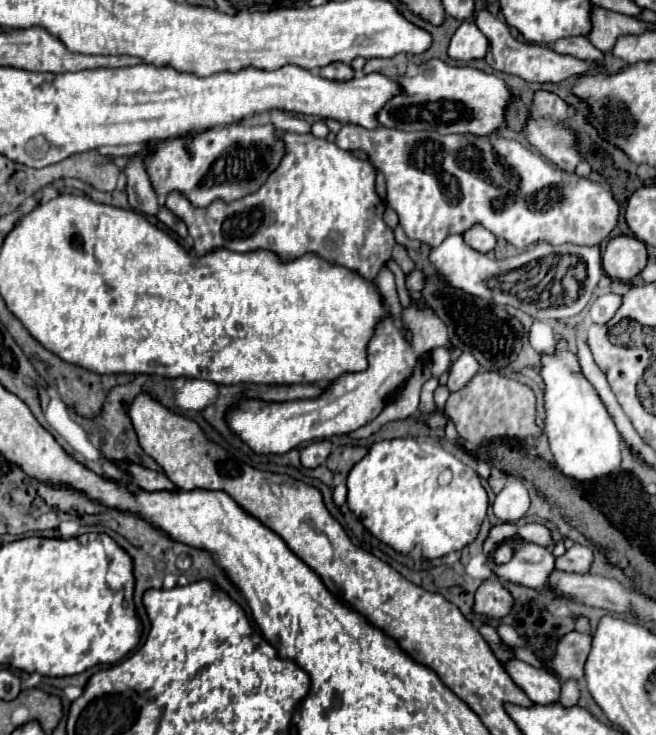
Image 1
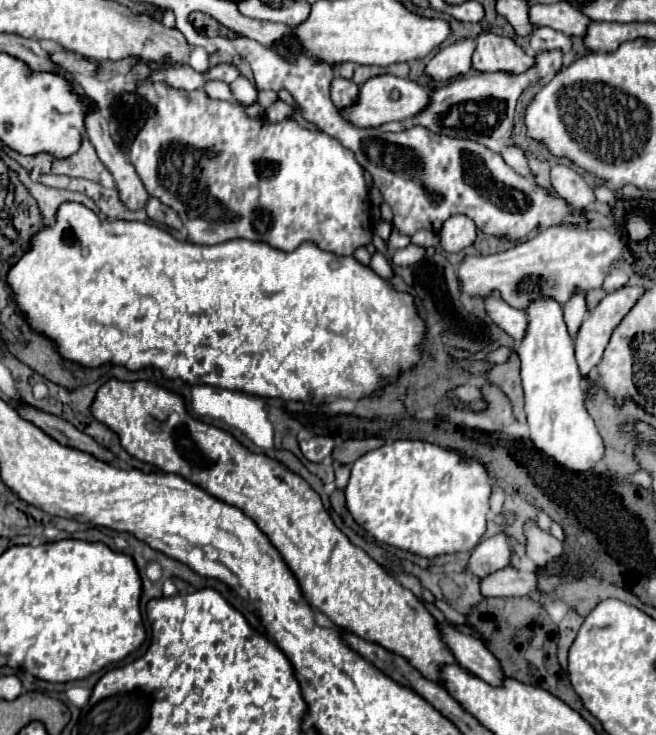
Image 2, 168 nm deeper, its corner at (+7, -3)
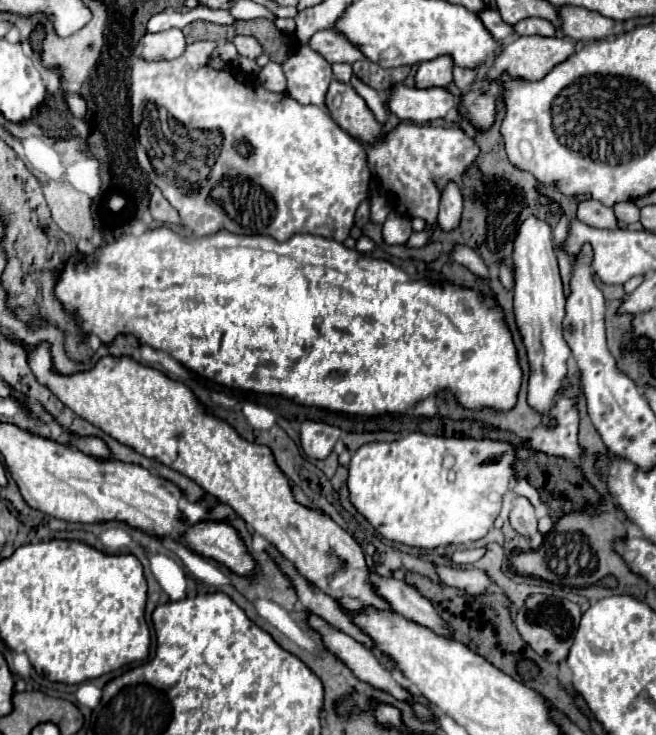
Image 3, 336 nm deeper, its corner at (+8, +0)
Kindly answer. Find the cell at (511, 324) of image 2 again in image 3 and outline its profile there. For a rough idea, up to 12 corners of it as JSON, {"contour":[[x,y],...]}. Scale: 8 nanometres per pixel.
{"contour":[[454,245],[448,257],[478,277],[488,277],[488,267],[466,245]]}

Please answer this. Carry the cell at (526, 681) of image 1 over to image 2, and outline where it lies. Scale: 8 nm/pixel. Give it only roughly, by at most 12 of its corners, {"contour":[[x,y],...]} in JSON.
{"contour":[[439,624],[461,666],[485,682],[507,678],[481,640]]}

